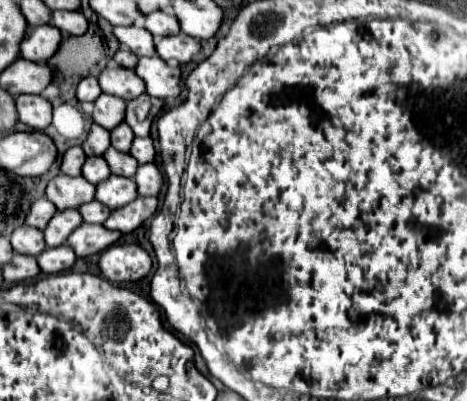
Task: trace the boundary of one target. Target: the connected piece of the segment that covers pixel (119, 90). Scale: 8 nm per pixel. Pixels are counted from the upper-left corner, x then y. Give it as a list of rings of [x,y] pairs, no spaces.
[[[115,64],[107,66],[99,74],[99,84],[101,84],[101,90],[105,94],[119,96],[119,98],[123,98],[127,102],[137,98],[137,96],[141,96],[145,92],[145,84],[135,74],[135,70],[121,68],[121,66],[115,66]]]

